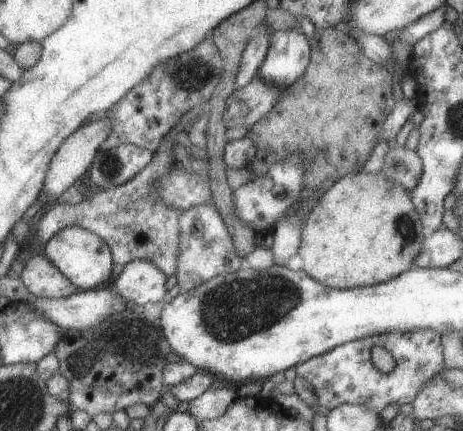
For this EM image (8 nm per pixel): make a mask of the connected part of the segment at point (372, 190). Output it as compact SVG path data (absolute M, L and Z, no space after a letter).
M381 172L348 173L327 187L324 193L320 195L320 198L317 200L315 205L310 209L307 219L302 225L302 230L300 231L300 244L298 247L298 255L302 261L301 270L303 270L309 277L321 282L323 285L337 289L363 287L386 282L391 278L397 277L400 273L406 272L412 267L414 259L422 250L423 240L426 238L427 234L428 232L425 230L424 225L420 222L420 215L417 213L417 210L413 205L410 192L407 191L400 183L382 176Z

